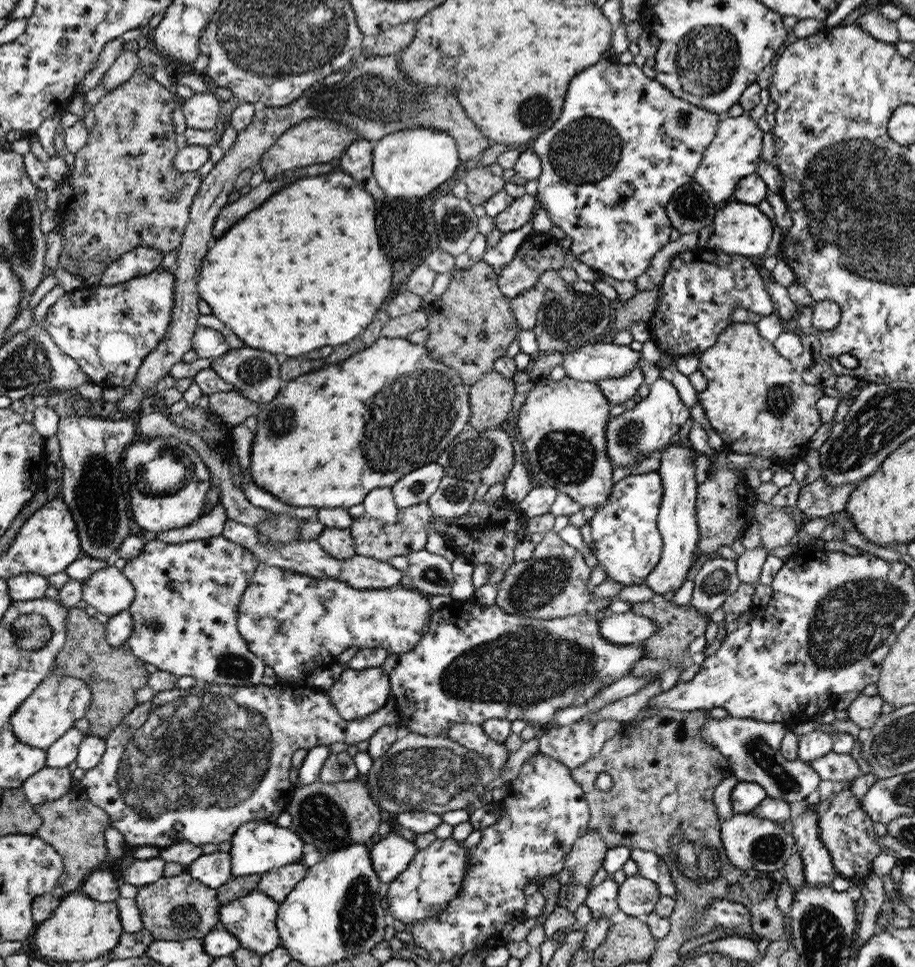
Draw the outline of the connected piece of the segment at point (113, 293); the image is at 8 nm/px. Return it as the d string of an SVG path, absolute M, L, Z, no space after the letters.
M160 265L152 274L136 276L118 286L81 286L72 292L65 292L48 310L42 328L46 328L52 340L81 366L93 384L102 389L128 389L135 383L143 360L166 338L170 328L172 304L175 304L175 271L175 266L164 268Z

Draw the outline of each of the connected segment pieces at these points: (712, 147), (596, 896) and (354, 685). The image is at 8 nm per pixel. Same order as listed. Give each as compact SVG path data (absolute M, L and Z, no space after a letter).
M746 113L719 121L714 138L703 152L693 176L695 183L708 193L715 205L723 206L733 200L736 184L755 172L762 152L763 133L758 123Z
M608 876L604 882L589 889L585 904L589 906L593 919L612 918L618 912L617 894L619 884Z
M381 666L364 670L346 668L329 688L328 696L344 719L369 717L392 697L388 673Z

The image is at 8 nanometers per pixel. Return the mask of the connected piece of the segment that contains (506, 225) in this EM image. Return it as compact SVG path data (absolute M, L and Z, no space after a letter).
M525 194L515 198L514 202L495 216L495 228L506 234L522 228L524 224L532 220L538 208L536 195Z

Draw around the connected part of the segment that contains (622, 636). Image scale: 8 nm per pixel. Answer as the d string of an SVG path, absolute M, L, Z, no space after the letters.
M627 611L605 616L599 622L599 633L612 644L626 645L642 642L657 633L657 626L651 618Z

